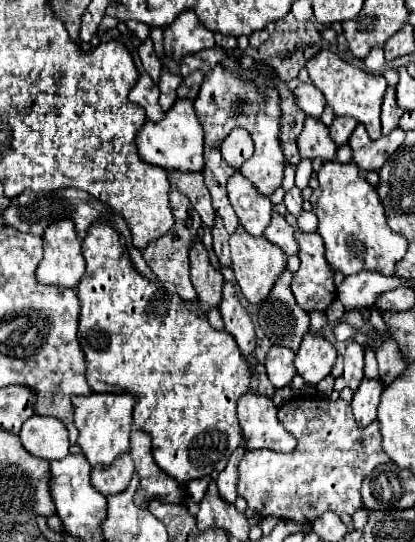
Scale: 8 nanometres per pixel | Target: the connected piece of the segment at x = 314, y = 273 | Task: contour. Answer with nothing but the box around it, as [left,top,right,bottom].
[291,232,335,310]

